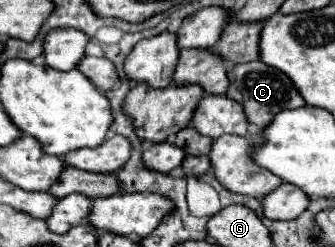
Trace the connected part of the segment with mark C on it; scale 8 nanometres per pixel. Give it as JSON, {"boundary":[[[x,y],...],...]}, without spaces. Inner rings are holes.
{"boundary":[[[252,61],[252,63],[230,67],[228,97],[236,99],[238,103],[244,105],[248,121],[252,125],[256,125],[260,131],[272,123],[276,113],[280,113],[284,109],[294,109],[294,107],[306,105],[304,97],[300,97],[300,93],[296,89],[296,85],[292,85],[292,79],[286,73],[274,71],[270,65],[266,67],[262,61]]]}

